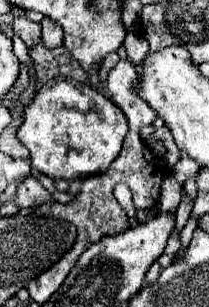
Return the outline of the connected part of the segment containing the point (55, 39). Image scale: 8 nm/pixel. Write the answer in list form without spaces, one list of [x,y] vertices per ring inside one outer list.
[[[44,18],[40,24],[42,24],[42,44],[48,50],[62,46],[62,26],[58,26],[58,22],[50,18]]]

